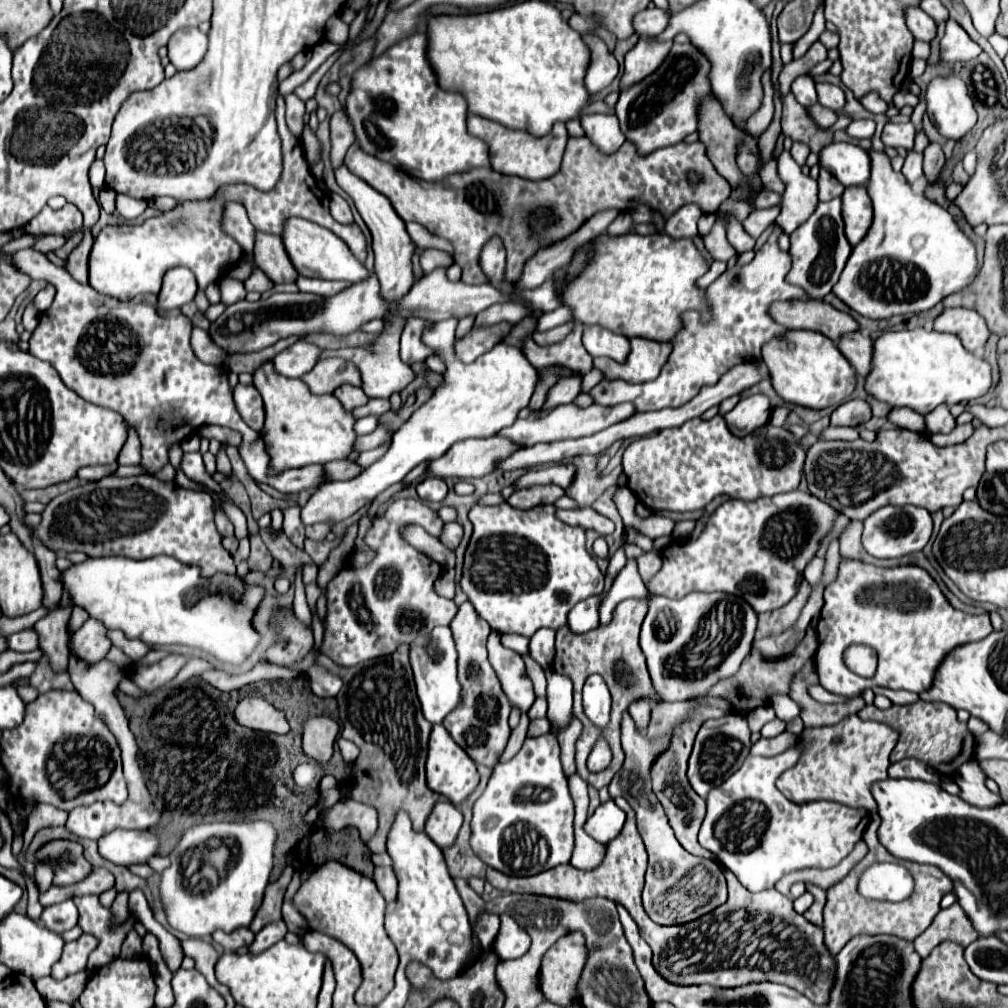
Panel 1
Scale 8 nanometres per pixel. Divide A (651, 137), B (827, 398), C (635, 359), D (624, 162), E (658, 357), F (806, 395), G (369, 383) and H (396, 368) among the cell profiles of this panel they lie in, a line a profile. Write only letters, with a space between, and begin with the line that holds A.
A
B F
C E
D
G H

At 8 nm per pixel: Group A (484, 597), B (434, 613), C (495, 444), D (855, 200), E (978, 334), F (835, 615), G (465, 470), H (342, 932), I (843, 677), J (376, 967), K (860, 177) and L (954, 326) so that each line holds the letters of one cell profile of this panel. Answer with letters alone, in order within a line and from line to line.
A
B
C G
D
E L
F I
H J
K

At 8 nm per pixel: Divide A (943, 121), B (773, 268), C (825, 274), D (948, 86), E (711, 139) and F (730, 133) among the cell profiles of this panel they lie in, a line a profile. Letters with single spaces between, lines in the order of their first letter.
A D
B
C
E F

